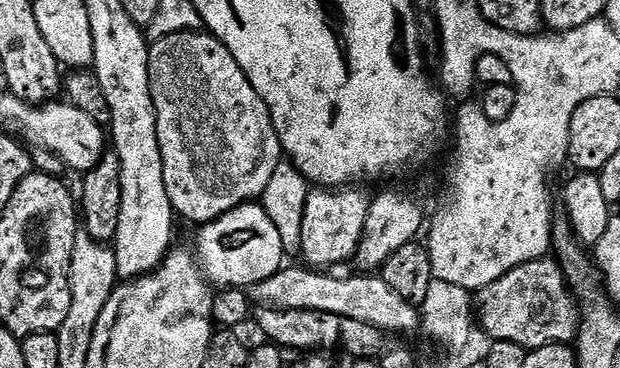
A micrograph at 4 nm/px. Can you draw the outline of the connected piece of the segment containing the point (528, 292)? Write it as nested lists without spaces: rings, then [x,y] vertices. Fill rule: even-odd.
[[[556,259],[532,260],[491,282],[475,296],[475,313],[489,339],[519,342],[524,348],[572,345],[577,338],[579,301]]]

